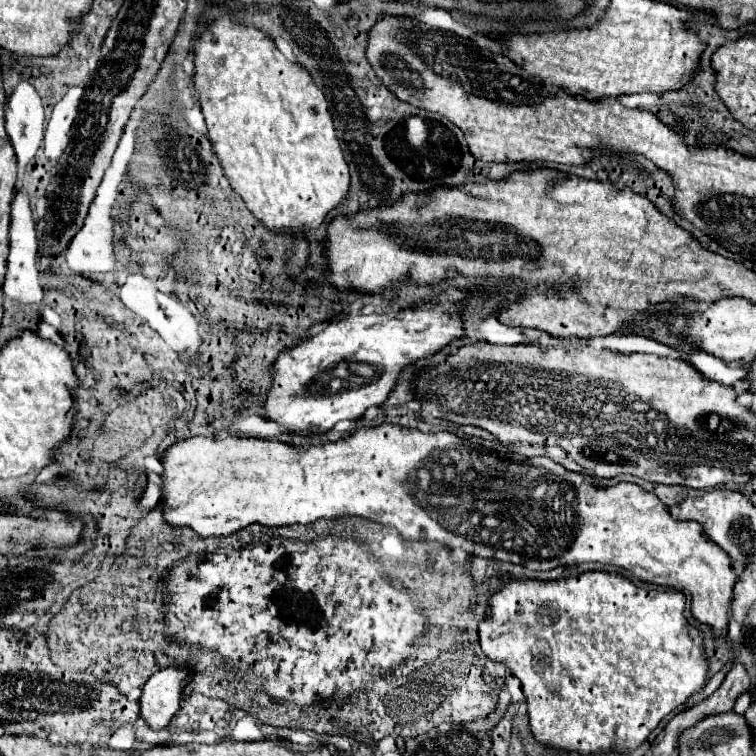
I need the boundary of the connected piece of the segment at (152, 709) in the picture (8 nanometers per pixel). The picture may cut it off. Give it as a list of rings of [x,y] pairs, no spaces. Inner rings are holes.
[[[167,667],[153,673],[143,685],[143,695],[139,699],[141,717],[153,731],[161,731],[169,725],[171,717],[179,711],[183,687],[189,681],[189,671],[179,667]]]

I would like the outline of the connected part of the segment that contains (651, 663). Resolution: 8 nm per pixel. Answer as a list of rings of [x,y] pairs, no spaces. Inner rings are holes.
[[[591,571],[579,577],[555,579],[555,581],[505,581],[501,591],[497,591],[489,599],[487,619],[479,623],[479,643],[485,655],[491,661],[501,661],[507,669],[519,677],[521,687],[525,689],[525,701],[529,707],[529,723],[533,729],[535,739],[551,749],[565,751],[565,753],[579,753],[579,755],[607,755],[619,749],[637,749],[649,733],[659,725],[659,721],[681,707],[689,695],[699,691],[707,683],[709,675],[709,659],[703,649],[703,635],[697,627],[689,625],[683,615],[685,595],[681,591],[647,591],[633,585],[627,577],[615,571]]]

